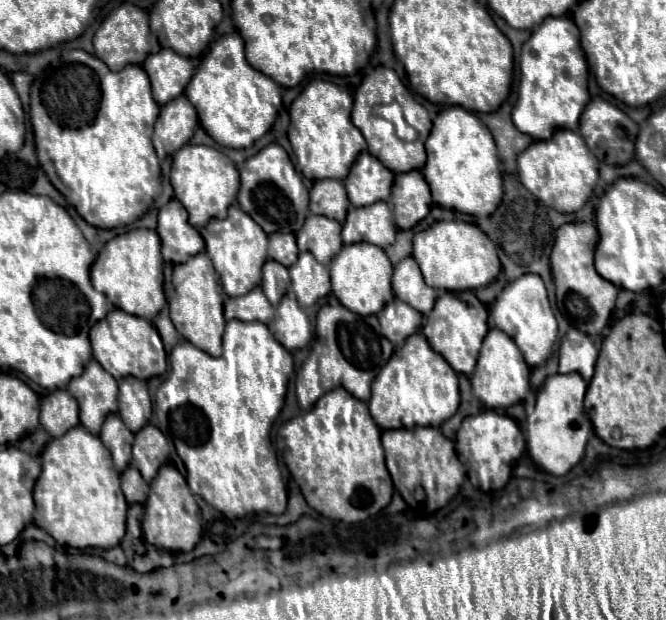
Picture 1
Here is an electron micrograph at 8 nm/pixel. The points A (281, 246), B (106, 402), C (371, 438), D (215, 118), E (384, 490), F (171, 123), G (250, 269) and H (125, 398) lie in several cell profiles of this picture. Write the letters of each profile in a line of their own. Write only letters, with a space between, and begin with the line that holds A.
A
B
C E
D
F
G
H

